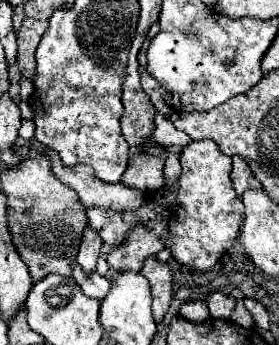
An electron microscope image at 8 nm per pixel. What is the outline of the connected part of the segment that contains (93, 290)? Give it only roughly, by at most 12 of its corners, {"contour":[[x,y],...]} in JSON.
{"contour":[[72,262],[72,278],[90,298],[104,300],[110,282],[98,272],[84,274]]}

